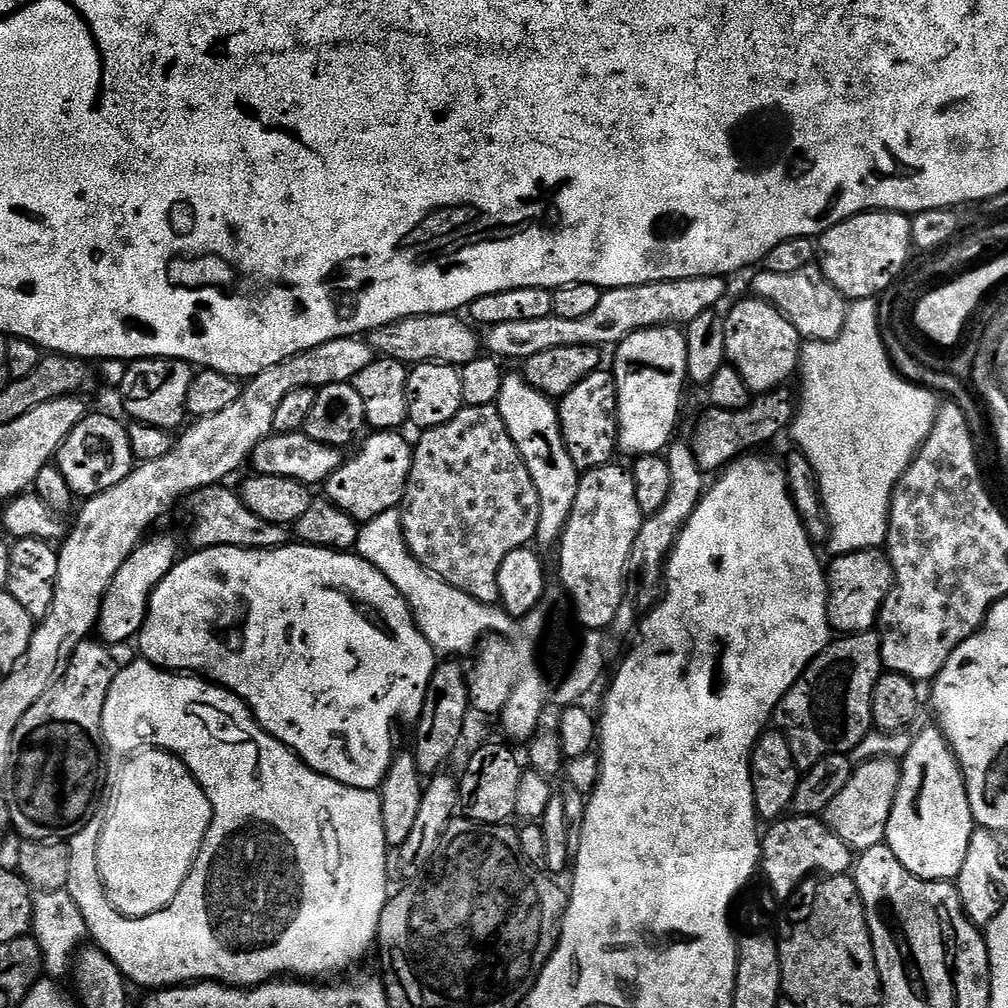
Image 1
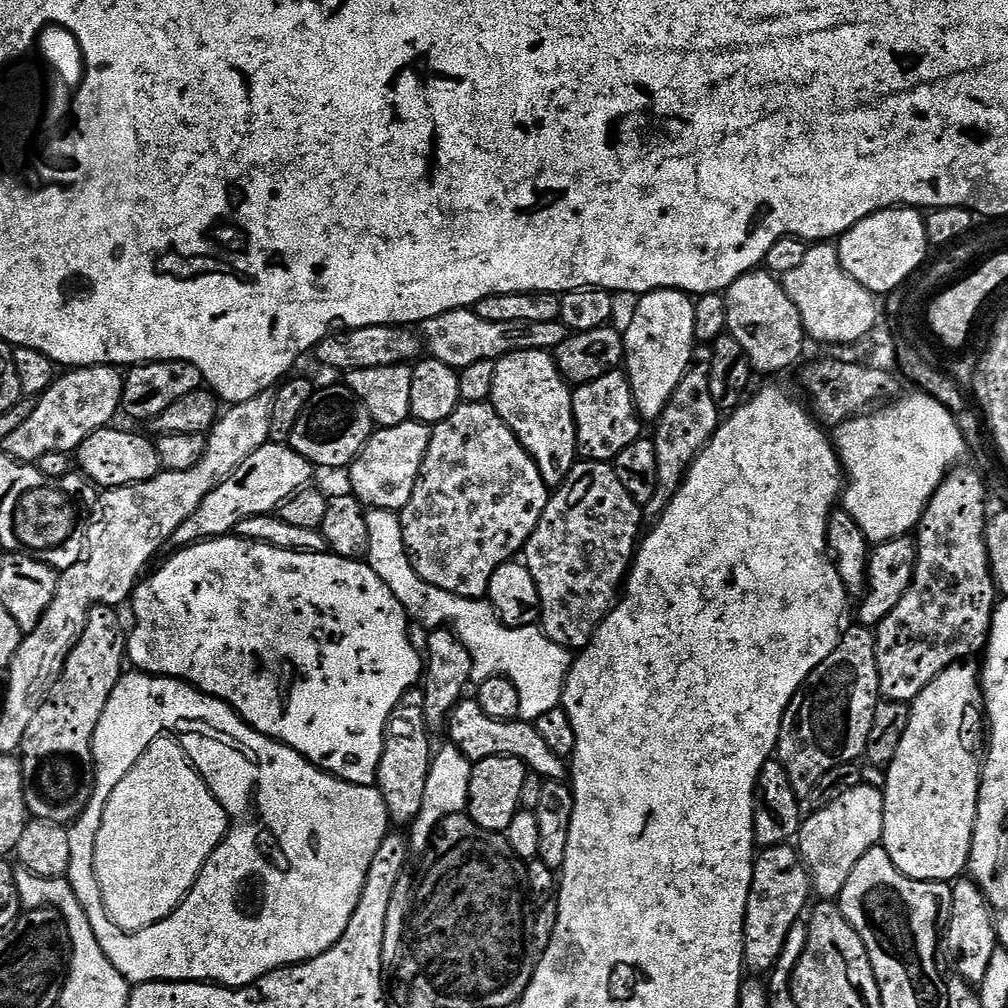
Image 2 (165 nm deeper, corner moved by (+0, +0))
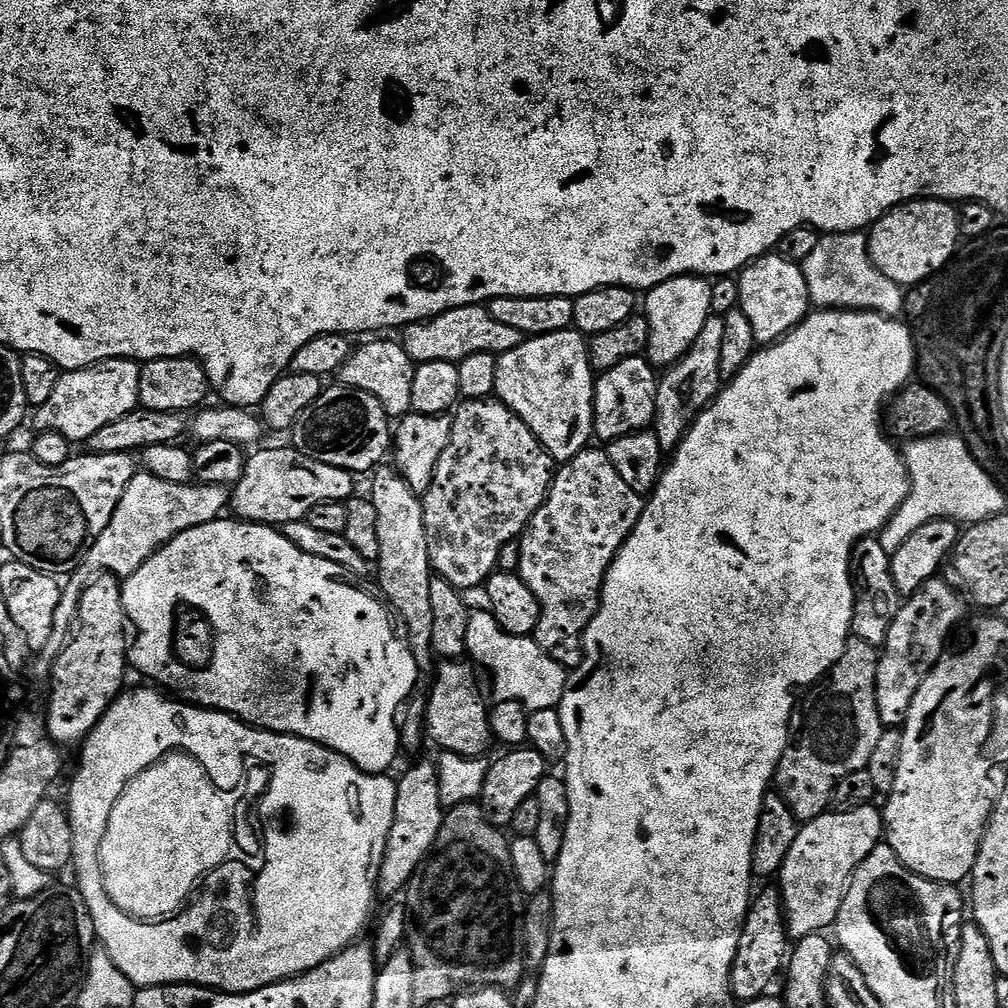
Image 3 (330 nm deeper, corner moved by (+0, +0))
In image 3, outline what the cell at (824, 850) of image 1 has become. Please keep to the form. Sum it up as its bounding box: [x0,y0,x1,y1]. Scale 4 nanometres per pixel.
[730,887,790,1002]

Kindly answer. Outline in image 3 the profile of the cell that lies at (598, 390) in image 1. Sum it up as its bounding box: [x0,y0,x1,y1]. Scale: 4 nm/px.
[592,356,658,442]

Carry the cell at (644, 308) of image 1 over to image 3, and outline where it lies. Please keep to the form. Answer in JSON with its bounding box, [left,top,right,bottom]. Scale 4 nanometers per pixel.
[402,304,526,365]

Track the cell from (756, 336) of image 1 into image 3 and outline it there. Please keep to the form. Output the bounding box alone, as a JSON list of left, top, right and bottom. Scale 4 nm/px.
[738,254,810,346]

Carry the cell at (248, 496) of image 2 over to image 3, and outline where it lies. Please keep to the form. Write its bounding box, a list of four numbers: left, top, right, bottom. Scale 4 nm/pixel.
[230,448,353,526]

